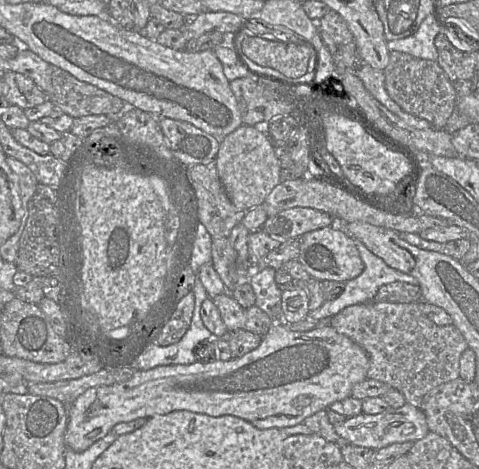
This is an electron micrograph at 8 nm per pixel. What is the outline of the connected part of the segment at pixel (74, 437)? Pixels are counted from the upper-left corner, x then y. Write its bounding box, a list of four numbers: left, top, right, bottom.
[64,323,369,452]

